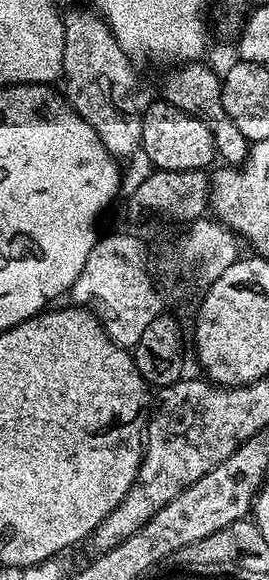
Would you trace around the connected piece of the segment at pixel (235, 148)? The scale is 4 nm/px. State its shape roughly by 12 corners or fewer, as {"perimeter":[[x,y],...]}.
{"perimeter":[[209,66],[172,68],[162,96],[201,119],[220,162],[242,166],[249,142],[225,115]]}

